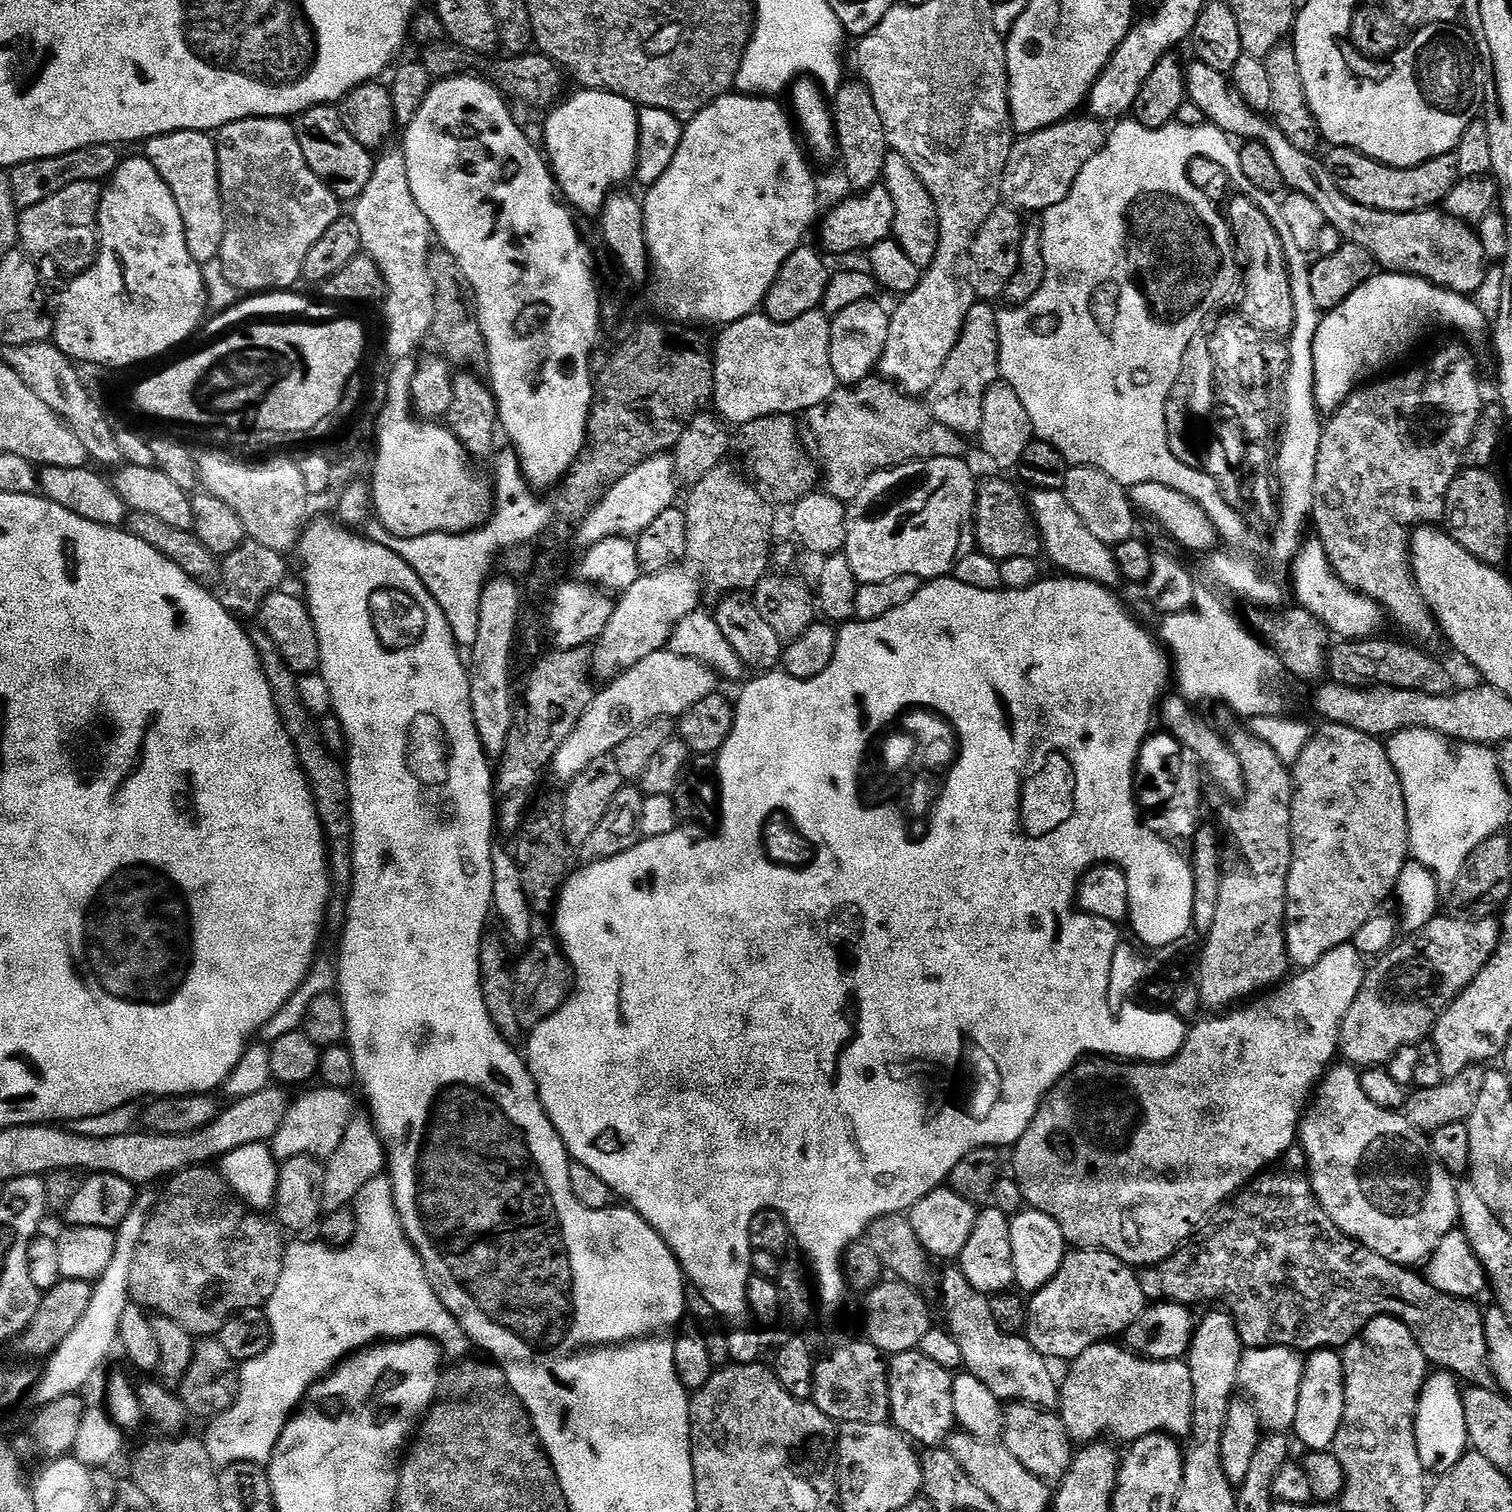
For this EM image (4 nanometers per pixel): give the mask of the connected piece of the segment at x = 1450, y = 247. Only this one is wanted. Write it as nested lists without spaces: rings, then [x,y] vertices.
[[[1198,59],[1187,65],[1188,100],[1202,110],[1209,125],[1217,127],[1228,137],[1240,142],[1257,140],[1274,157],[1282,170],[1285,189],[1306,194],[1322,210],[1325,221],[1344,235],[1349,244],[1362,246],[1370,253],[1381,269],[1402,272],[1406,276],[1417,276],[1428,280],[1439,288],[1449,288],[1471,297],[1484,284],[1486,257],[1477,229],[1464,220],[1452,216],[1446,210],[1425,210],[1422,212],[1383,212],[1370,206],[1355,204],[1334,182],[1327,163],[1319,155],[1298,150],[1282,134],[1275,120],[1265,113],[1256,112],[1246,98],[1232,85],[1225,73],[1206,66]]]

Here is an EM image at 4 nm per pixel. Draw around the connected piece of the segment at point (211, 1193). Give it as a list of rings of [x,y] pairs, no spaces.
[[[212,1166],[186,1168],[167,1181],[168,1193],[155,1205],[130,1273],[131,1299],[157,1317],[172,1319],[196,1338],[219,1333],[224,1321],[252,1304],[260,1279],[268,1272],[268,1228],[263,1215],[249,1210],[232,1195]]]

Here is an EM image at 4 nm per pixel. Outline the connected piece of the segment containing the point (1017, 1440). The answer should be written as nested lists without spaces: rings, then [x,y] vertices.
[[[1009,1403],[1002,1412],[1002,1443],[1006,1450],[1010,1450],[1010,1454],[1014,1454],[1014,1458],[1018,1458],[1018,1462],[1022,1462],[1022,1466],[1026,1466],[1026,1470],[1030,1470],[1030,1474],[1049,1486],[1059,1485],[1072,1465],[1074,1448],[1064,1423],[1055,1411],[1046,1408]]]

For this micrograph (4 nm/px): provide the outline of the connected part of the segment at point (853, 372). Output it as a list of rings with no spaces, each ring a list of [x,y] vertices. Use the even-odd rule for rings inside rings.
[[[869,298],[862,302],[854,302],[854,306],[846,306],[837,316],[831,317],[830,326],[830,366],[834,366],[834,374],[841,385],[851,386],[869,379],[877,371],[882,354],[886,350],[888,337],[889,313],[879,304],[879,299]]]

